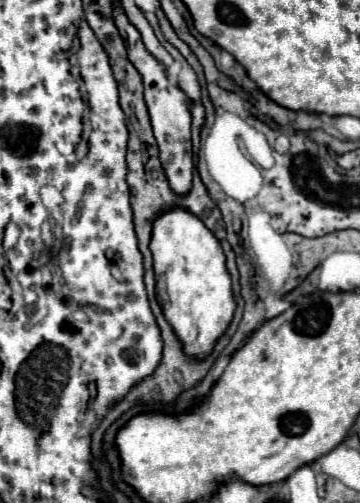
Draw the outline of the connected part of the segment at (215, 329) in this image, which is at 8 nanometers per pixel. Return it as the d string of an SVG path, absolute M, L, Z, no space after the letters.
M174 208L166 214L162 214L154 222L152 230L152 242L150 250L154 256L154 274L156 274L156 298L160 300L162 312L168 320L168 324L174 328L174 334L178 340L182 340L182 350L192 360L204 360L212 350L216 340L226 332L232 314L234 314L234 298L232 298L232 280L226 270L226 256L220 248L220 242L216 236L190 212L182 208Z

